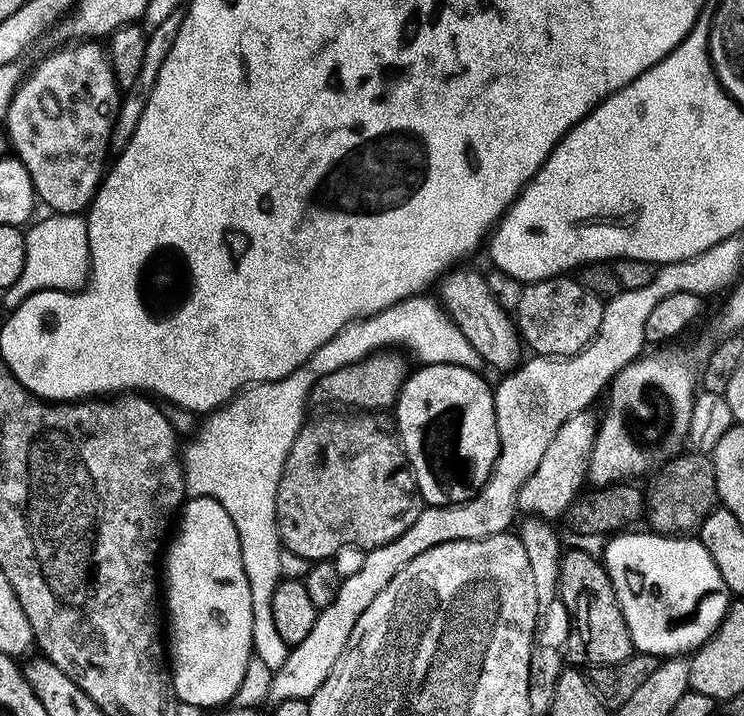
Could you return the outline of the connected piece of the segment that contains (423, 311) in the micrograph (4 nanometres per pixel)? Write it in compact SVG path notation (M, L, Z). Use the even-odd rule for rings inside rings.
M408 296L378 313L345 324L296 371L249 387L233 396L223 408L207 413L200 433L185 448L183 445L187 491L192 496L209 496L222 502L240 535L244 569L252 591L252 646L255 657L272 670L284 665L290 651L290 645L278 634L272 617L272 592L281 575L279 554L282 549L280 529L276 525L276 495L288 452L306 423L304 407L308 404L308 395L314 392L323 376L339 368L351 368L385 346L400 346L396 344L412 348L421 365L481 367L480 355L470 346L462 330L435 299L432 301L427 296Z

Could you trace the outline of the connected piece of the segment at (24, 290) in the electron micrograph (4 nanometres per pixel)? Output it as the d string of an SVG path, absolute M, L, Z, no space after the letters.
M48 214L45 220L38 220L27 229L24 237L26 258L22 274L18 282L14 282L6 289L6 296L9 296L12 302L25 300L30 294L43 288L79 290L90 280L92 249L88 246L87 219L80 214L75 216Z

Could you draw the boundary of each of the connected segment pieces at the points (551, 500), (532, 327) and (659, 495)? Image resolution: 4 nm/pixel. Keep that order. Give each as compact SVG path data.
M575 419L564 423L552 447L542 454L542 462L538 462L533 474L526 480L524 487L516 495L516 507L525 515L537 516L549 522L556 521L561 514L575 501L584 480L588 478L588 461L594 439L593 425L576 424Z
M567 275L554 276L550 280L538 280L523 285L520 301L514 308L514 316L518 321L518 331L523 343L528 344L537 356L573 356L578 354L596 336L602 322L605 301L595 296L589 288L584 287L579 279L569 278Z
M681 451L673 455L669 464L660 468L660 473L646 485L644 511L647 527L657 534L679 537L692 534L699 529L700 523L717 507L716 471L711 455L700 452Z

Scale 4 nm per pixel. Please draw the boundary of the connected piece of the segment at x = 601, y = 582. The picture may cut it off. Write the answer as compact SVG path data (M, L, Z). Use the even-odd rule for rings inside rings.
M567 550L560 559L560 597L568 608L571 628L563 659L572 666L617 664L633 655L632 639L603 563L584 550Z

